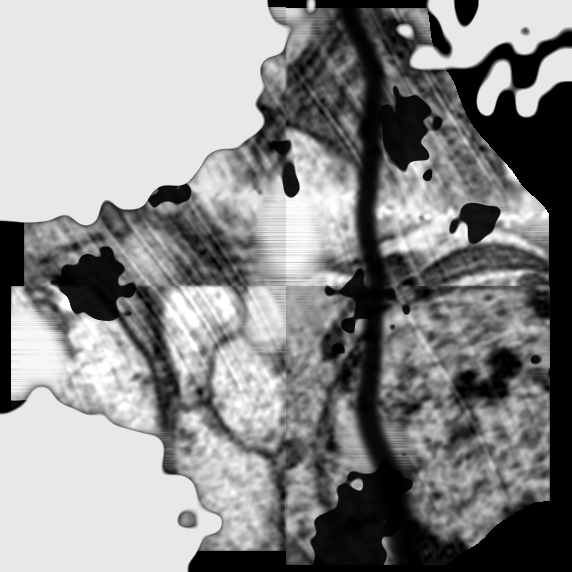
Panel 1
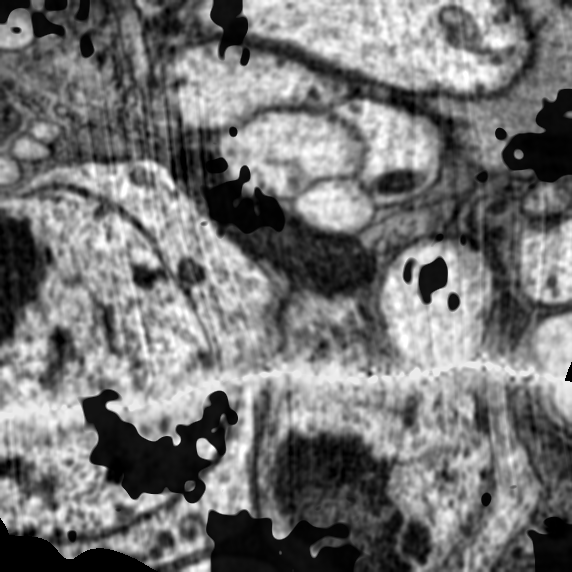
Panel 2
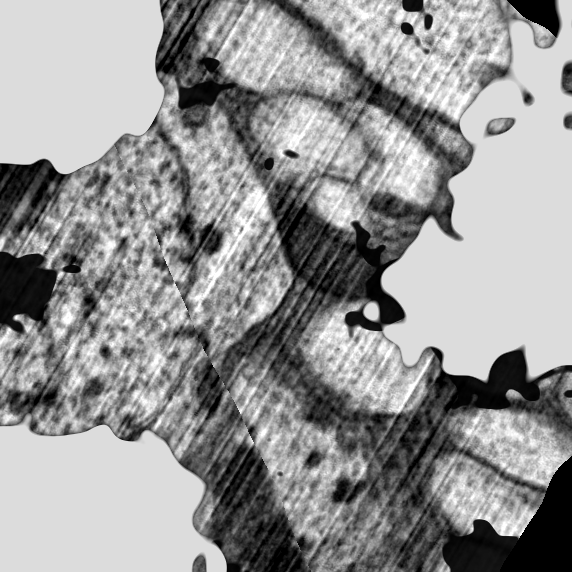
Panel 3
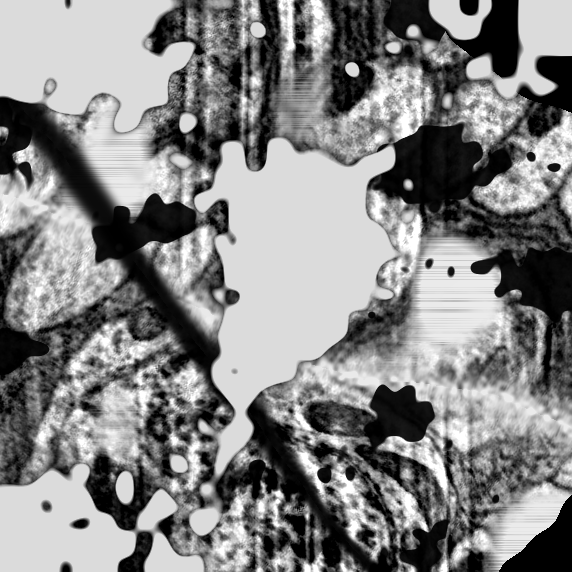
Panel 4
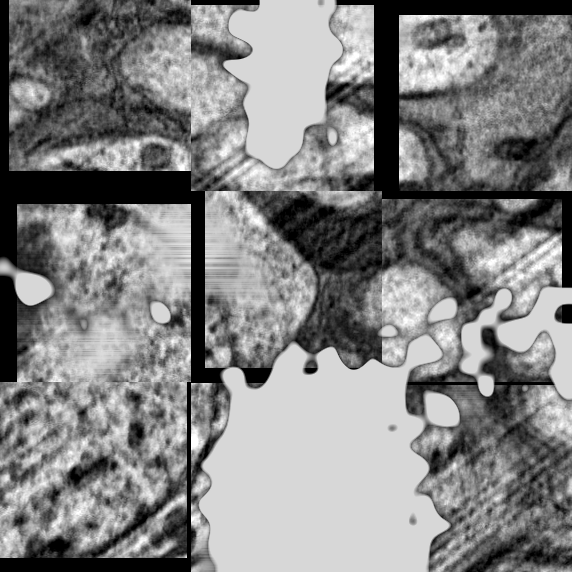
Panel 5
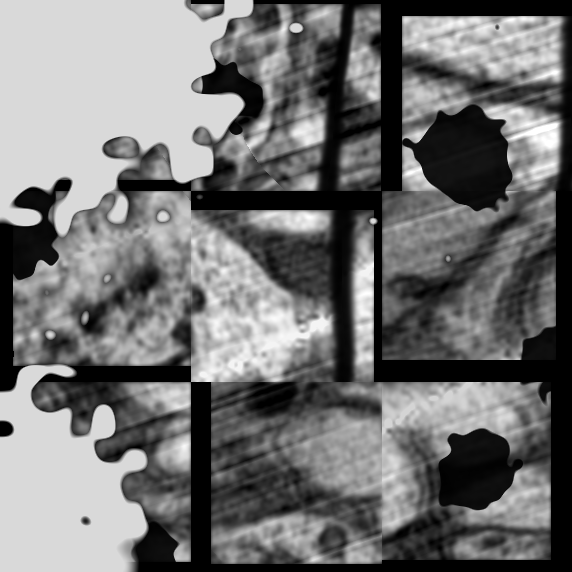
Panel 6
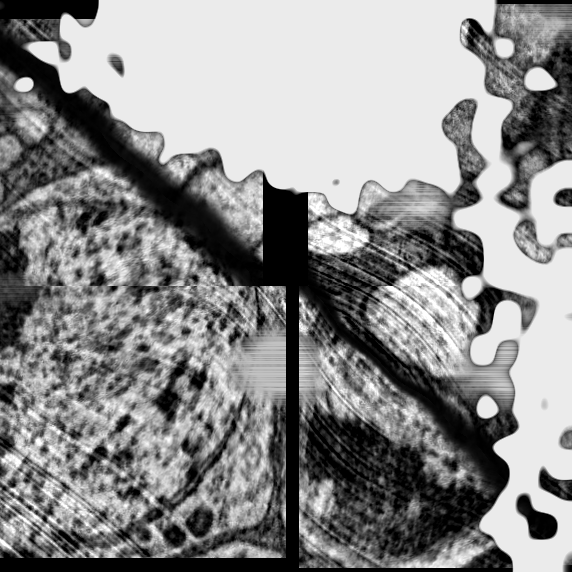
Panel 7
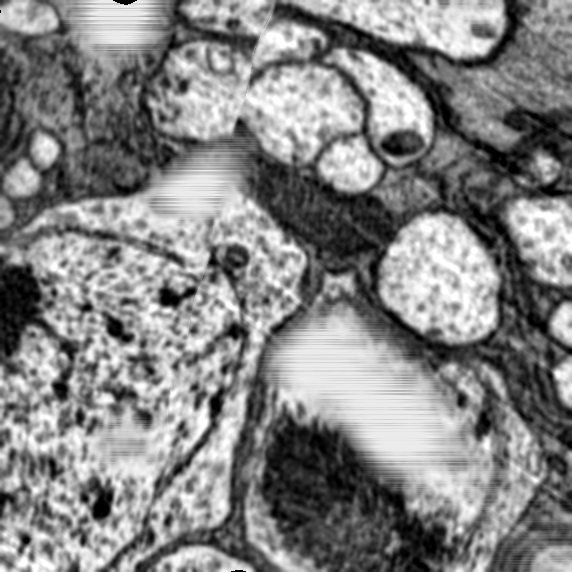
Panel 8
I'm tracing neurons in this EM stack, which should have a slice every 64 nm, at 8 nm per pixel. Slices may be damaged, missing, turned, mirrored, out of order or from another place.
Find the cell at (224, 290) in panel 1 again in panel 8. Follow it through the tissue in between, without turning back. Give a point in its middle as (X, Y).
(402, 116)

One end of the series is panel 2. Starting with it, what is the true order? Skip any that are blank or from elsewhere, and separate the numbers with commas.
2, 8, 7, 5, 3, 6, 4, 1

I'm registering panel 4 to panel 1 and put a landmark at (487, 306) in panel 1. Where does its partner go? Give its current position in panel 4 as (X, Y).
(362, 522)

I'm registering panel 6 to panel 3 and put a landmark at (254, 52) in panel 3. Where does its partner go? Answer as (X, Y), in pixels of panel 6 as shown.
(366, 459)

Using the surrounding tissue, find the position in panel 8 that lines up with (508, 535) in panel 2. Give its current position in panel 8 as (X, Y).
(525, 510)

